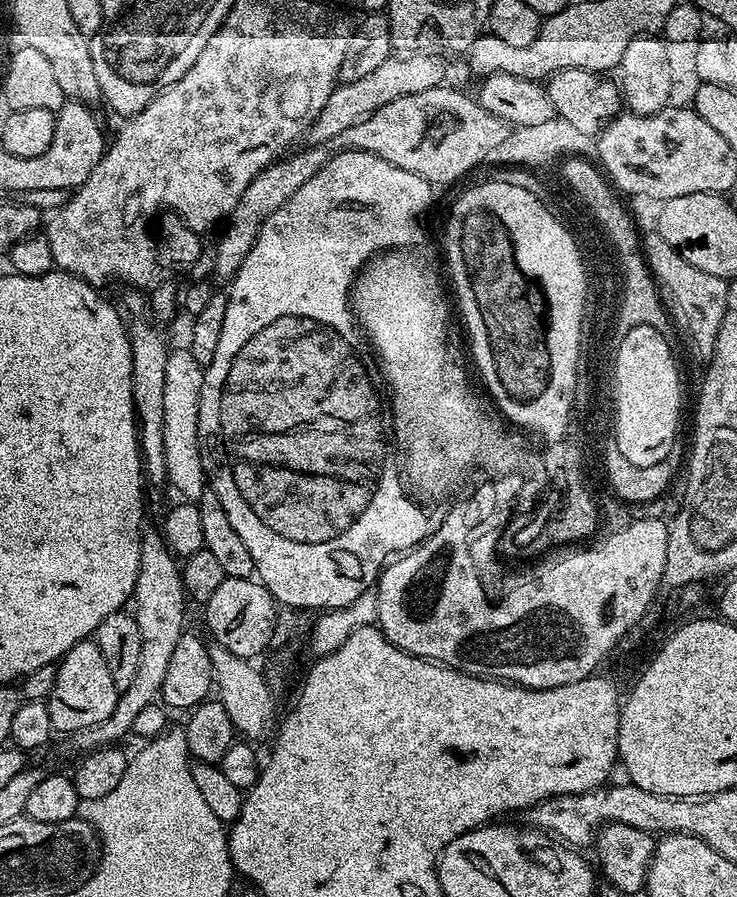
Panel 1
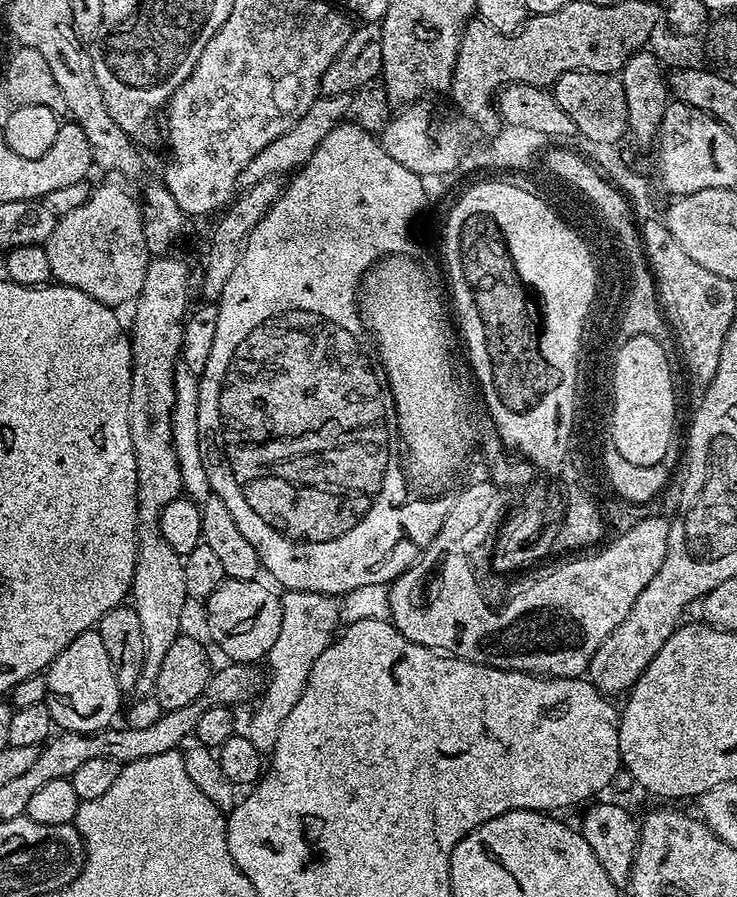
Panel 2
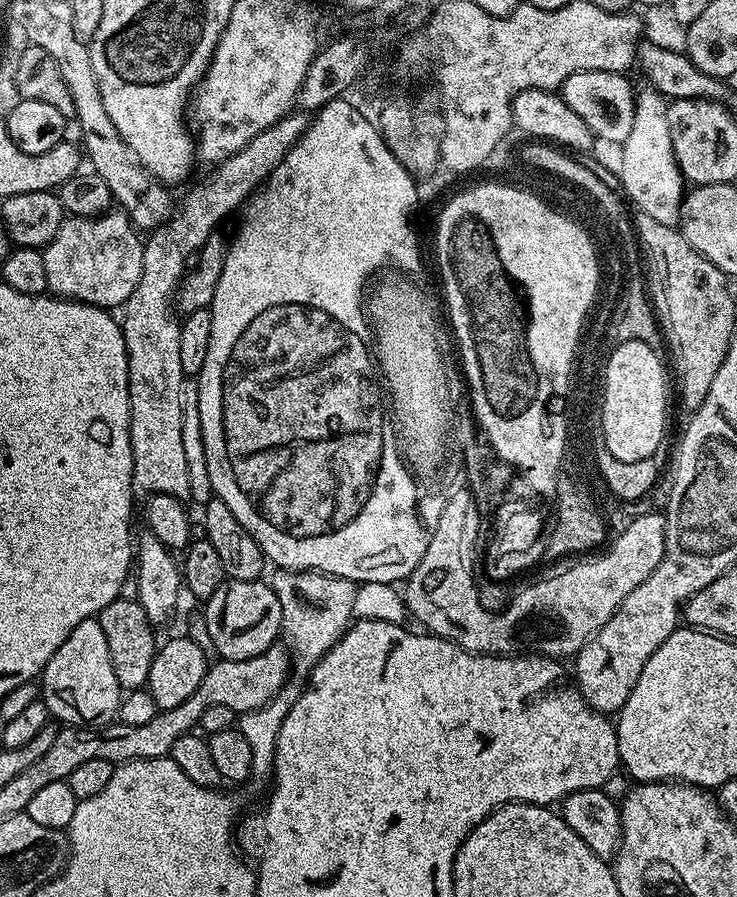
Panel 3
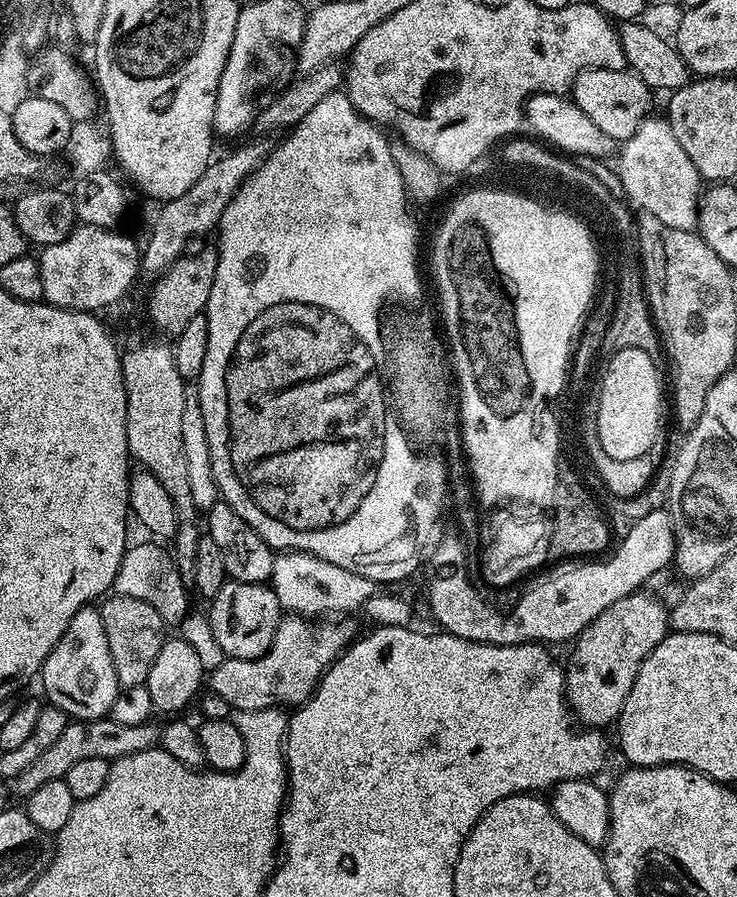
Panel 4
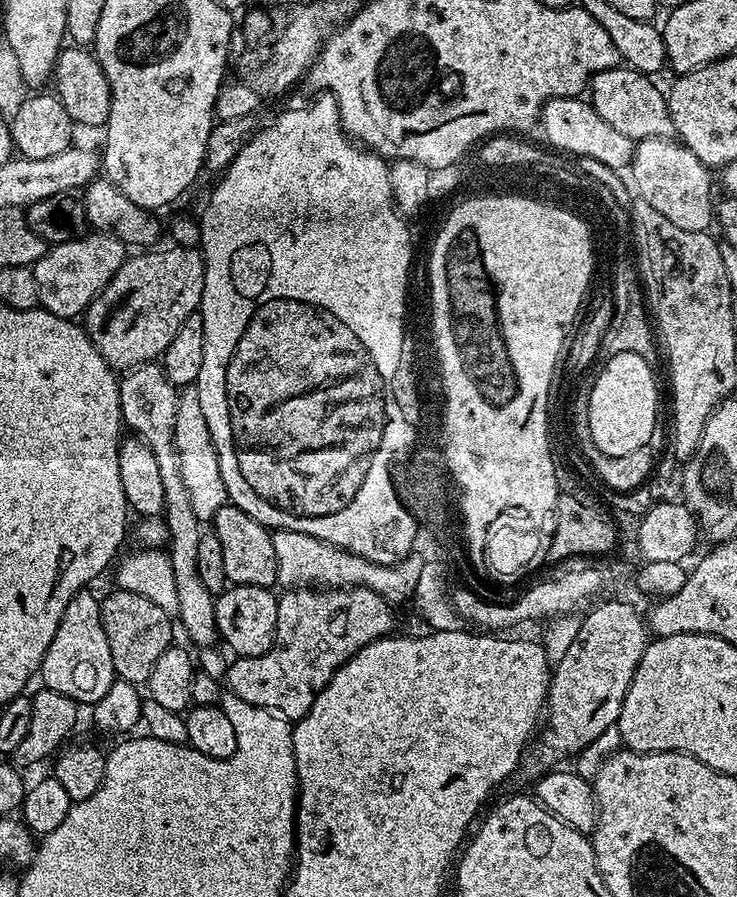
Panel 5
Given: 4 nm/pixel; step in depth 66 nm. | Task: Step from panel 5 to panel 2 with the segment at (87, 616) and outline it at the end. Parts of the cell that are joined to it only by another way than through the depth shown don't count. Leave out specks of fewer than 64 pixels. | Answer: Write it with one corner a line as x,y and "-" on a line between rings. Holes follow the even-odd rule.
89,630
78,634
62,654
52,659
46,669
46,701
52,723
65,732
99,732
111,725
112,720
121,715
120,699
122,693
106,655
106,645
102,642
99,630

